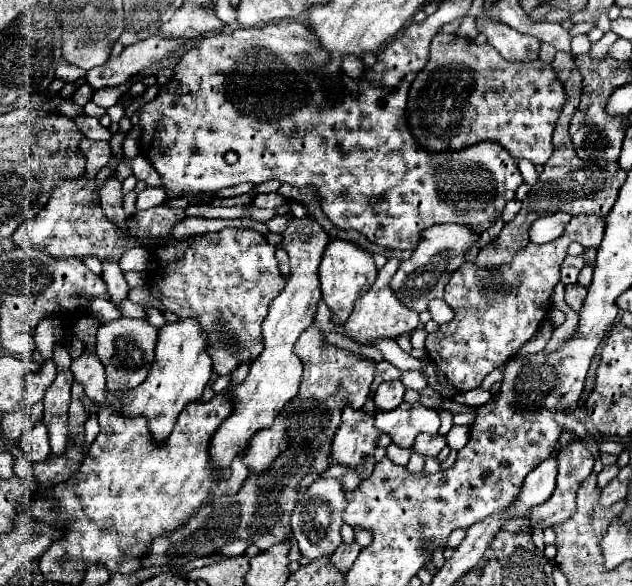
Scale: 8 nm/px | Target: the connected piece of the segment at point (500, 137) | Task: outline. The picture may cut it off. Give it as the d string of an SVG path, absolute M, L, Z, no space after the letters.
M437 33L431 41L429 63L409 89L407 117L415 139L429 153L441 153L447 149L459 151L481 141L497 141L515 159L543 165L553 153L551 135L563 103L565 89L561 87L561 81L555 79L553 71L539 71L539 75L529 73L527 79L509 79L509 61L505 61L491 45L477 45L467 37Z

